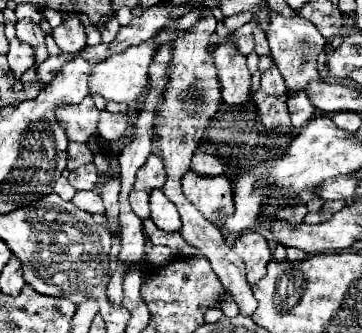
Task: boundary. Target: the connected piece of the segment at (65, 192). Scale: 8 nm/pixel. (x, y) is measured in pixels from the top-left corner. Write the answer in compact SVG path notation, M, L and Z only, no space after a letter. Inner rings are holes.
M59 178L59 180L55 182L55 186L53 186L53 192L59 194L63 200L71 200L73 194L75 194L75 190L73 190L71 184L67 182L67 178Z

